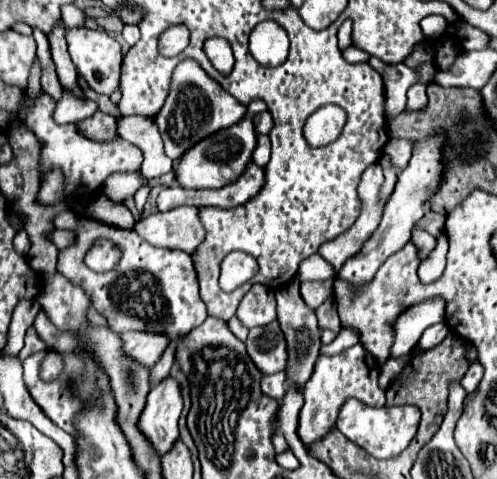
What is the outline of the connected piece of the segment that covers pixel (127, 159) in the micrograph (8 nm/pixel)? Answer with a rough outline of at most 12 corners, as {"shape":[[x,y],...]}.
{"shape":[[43,94],[25,126],[43,142],[41,172],[59,166],[65,194],[103,188],[113,172],[137,172],[143,154],[95,142],[53,122]]}

